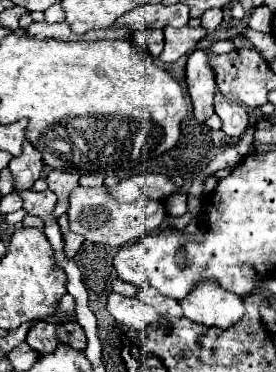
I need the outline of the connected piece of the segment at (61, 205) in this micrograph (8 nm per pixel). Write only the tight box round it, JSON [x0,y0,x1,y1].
[46,171,78,219]

